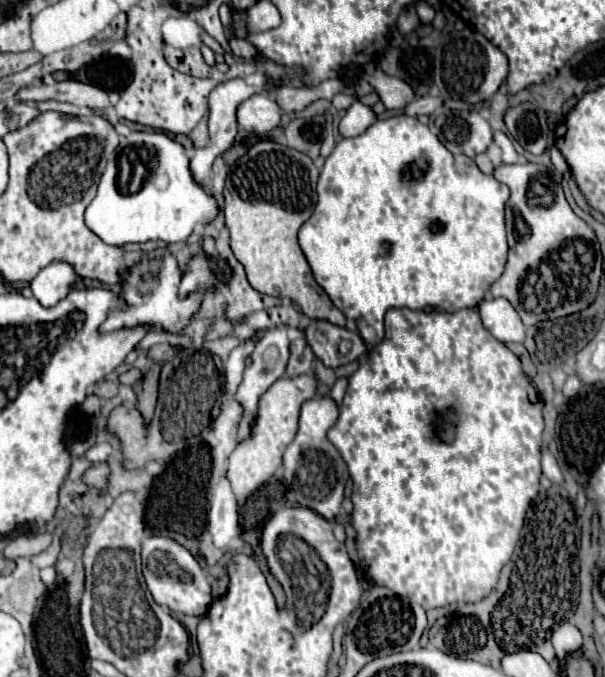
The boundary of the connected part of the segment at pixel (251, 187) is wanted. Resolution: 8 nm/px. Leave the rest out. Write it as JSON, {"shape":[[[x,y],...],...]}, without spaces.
{"shape":[[[258,141],[230,167],[224,187],[224,217],[230,231],[230,247],[256,291],[272,297],[290,297],[302,307],[304,315],[344,327],[344,313],[334,307],[326,291],[314,281],[296,237],[314,211],[316,181],[318,169],[308,155],[274,141]]]}

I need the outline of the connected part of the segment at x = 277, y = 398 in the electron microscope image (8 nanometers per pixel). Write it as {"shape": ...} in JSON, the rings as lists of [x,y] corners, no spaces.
{"shape":[[[316,375],[282,377],[260,397],[260,411],[254,423],[254,433],[250,439],[236,445],[228,461],[228,479],[238,499],[246,499],[248,495],[252,495],[260,485],[264,485],[282,467],[284,449],[292,443],[298,431],[300,407],[304,401],[316,395],[316,387],[318,387]]]}

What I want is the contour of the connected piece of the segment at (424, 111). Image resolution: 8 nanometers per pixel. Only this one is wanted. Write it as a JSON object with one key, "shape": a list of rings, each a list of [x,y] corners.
{"shape":[[[420,97],[412,103],[406,105],[406,115],[410,117],[420,117],[420,115],[430,115],[442,105],[440,97]]]}

